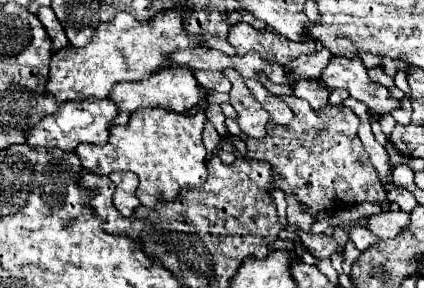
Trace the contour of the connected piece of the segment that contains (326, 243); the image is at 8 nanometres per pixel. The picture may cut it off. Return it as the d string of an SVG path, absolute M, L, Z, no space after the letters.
M298 230L298 236L302 240L302 244L308 248L308 252L314 256L314 258L330 258L334 252L336 252L336 240L330 238L330 236L316 236L316 234L306 234L302 230Z

